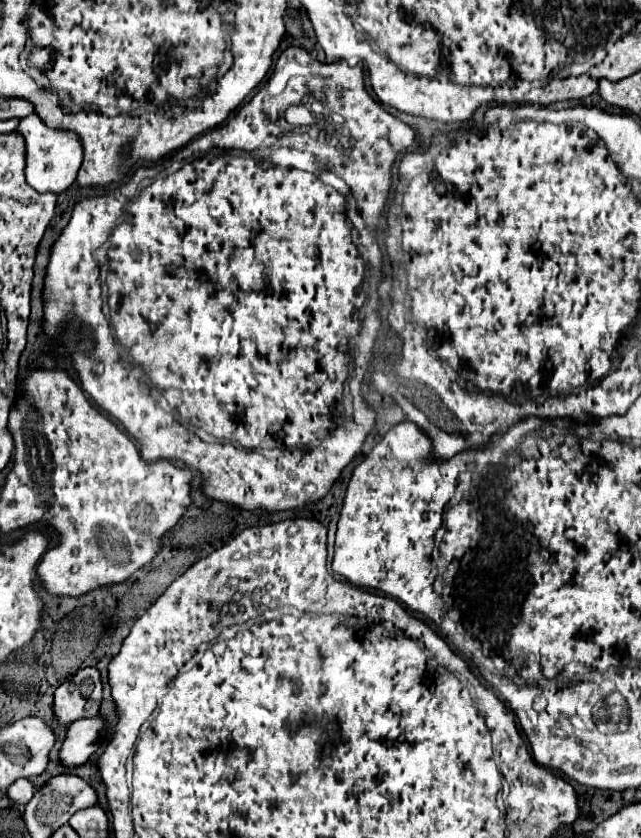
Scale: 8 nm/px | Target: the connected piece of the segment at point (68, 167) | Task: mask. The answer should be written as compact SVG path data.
M35 113L25 117L17 131L25 137L27 143L27 183L37 189L39 193L61 193L65 191L77 177L77 169L81 167L83 161L83 149L81 149L81 139L77 137L77 133L69 131L57 131L57 129L49 129Z

